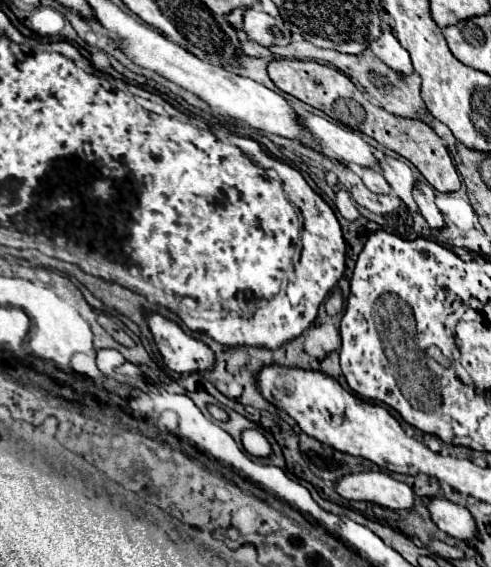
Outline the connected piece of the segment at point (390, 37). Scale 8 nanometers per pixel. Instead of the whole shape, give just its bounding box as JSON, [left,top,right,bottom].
[369,29,413,75]

